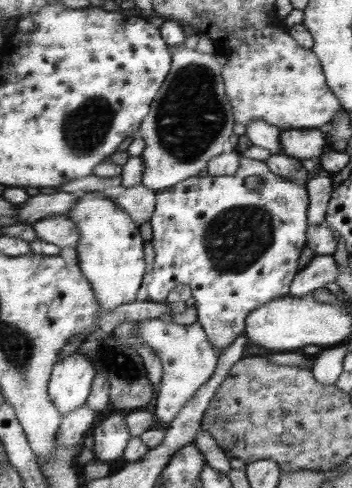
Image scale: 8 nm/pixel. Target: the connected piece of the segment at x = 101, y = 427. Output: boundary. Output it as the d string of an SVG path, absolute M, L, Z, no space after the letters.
M118 410L106 419L93 424L90 429L88 441L90 443L91 459L108 463L108 465L120 465L124 448L131 437L124 421L126 411Z

